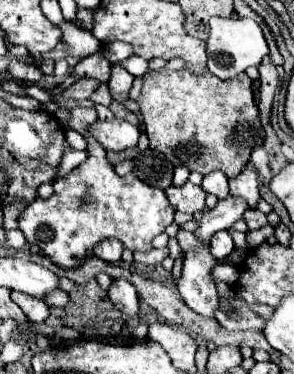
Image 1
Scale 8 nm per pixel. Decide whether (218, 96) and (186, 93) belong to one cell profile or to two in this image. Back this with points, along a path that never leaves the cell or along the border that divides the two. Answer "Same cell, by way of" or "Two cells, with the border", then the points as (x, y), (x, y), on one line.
Same cell, by way of (200, 99)

